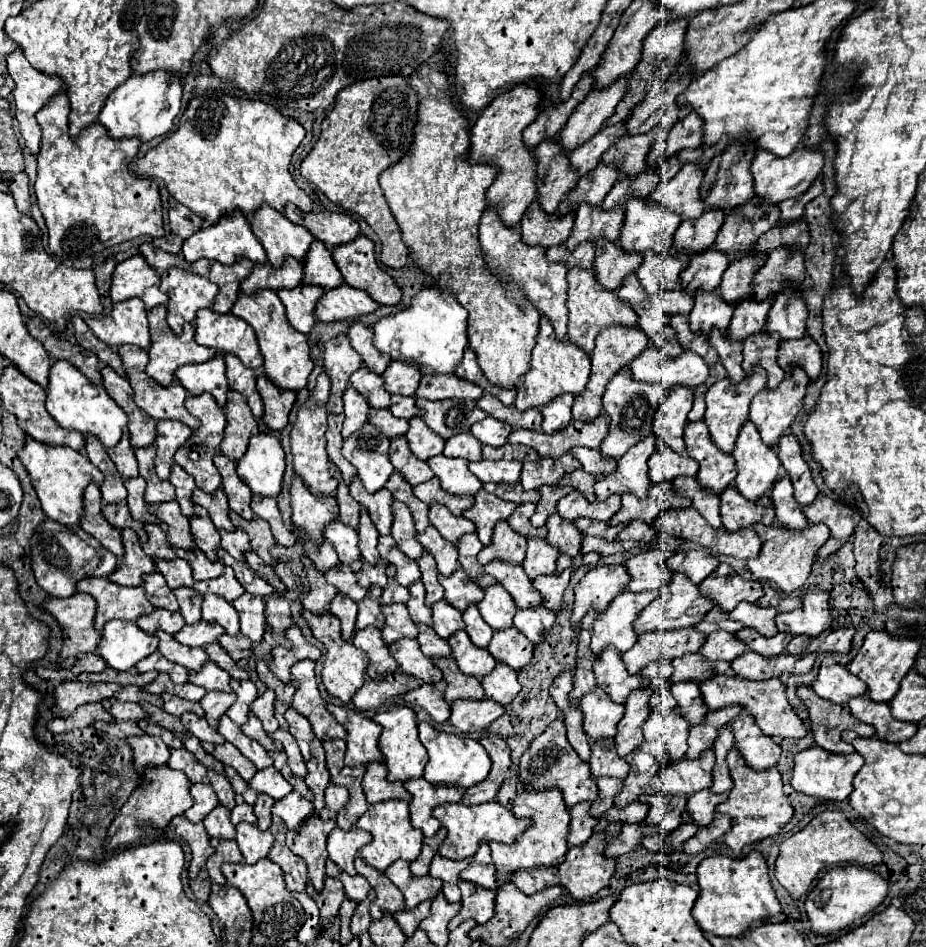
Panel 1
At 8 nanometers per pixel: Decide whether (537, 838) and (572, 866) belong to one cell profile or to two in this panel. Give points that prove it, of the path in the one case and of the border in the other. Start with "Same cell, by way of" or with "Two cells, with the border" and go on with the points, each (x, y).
Two cells, with the border (511, 882), (512, 874), (518, 870), (561, 865), (565, 861), (570, 847)

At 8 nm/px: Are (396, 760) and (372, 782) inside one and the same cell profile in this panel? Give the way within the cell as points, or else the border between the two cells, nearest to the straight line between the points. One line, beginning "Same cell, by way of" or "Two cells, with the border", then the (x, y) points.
Two cells, with the border (384, 762), (386, 763), (388, 769), (388, 780), (392, 782), (404, 782)

